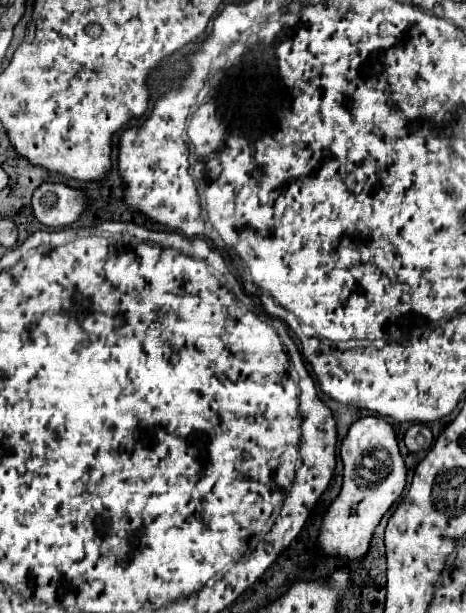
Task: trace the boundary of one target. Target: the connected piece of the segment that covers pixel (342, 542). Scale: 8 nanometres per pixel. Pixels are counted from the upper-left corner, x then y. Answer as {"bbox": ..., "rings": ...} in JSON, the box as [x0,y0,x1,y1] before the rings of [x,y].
{"bbox":[319,416,405,560],"rings":[[[365,416],[353,422],[341,442],[339,454],[345,464],[343,488],[323,516],[319,546],[325,554],[339,556],[343,560],[361,560],[381,516],[405,488],[405,464],[399,454],[393,426],[379,416]]]}

